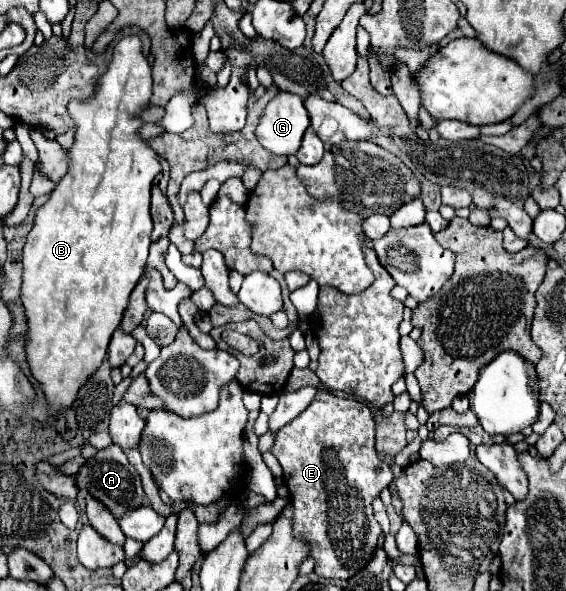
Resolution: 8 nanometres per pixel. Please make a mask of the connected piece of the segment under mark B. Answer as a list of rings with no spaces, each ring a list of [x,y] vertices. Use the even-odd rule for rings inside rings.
[[[125,36],[121,38],[115,48],[113,48],[113,58],[111,64],[107,68],[107,72],[99,78],[99,82],[95,84],[95,94],[91,98],[87,98],[85,102],[71,102],[69,104],[69,114],[77,126],[77,138],[69,150],[69,172],[57,182],[55,190],[51,192],[51,198],[37,210],[35,214],[35,224],[31,228],[31,232],[27,234],[27,242],[23,246],[23,282],[21,282],[21,302],[25,308],[25,316],[27,316],[27,332],[25,332],[25,358],[29,364],[31,374],[35,376],[35,380],[41,384],[41,390],[47,398],[49,404],[49,414],[57,416],[63,410],[69,410],[73,406],[73,402],[77,400],[77,392],[83,384],[89,382],[89,376],[93,376],[93,372],[97,372],[97,366],[101,366],[105,354],[107,354],[107,346],[111,340],[111,334],[119,328],[121,324],[121,316],[125,312],[125,308],[129,306],[129,294],[135,288],[135,284],[139,282],[139,278],[143,276],[143,268],[147,264],[147,254],[149,254],[149,236],[153,230],[151,224],[151,214],[149,214],[149,200],[151,200],[151,182],[153,178],[161,172],[161,164],[157,160],[157,154],[145,144],[145,140],[141,136],[137,136],[137,130],[143,126],[143,122],[137,118],[137,114],[143,112],[143,106],[147,104],[147,100],[151,98],[151,66],[147,62],[147,58],[143,56],[141,50],[141,38],[139,36]]]

